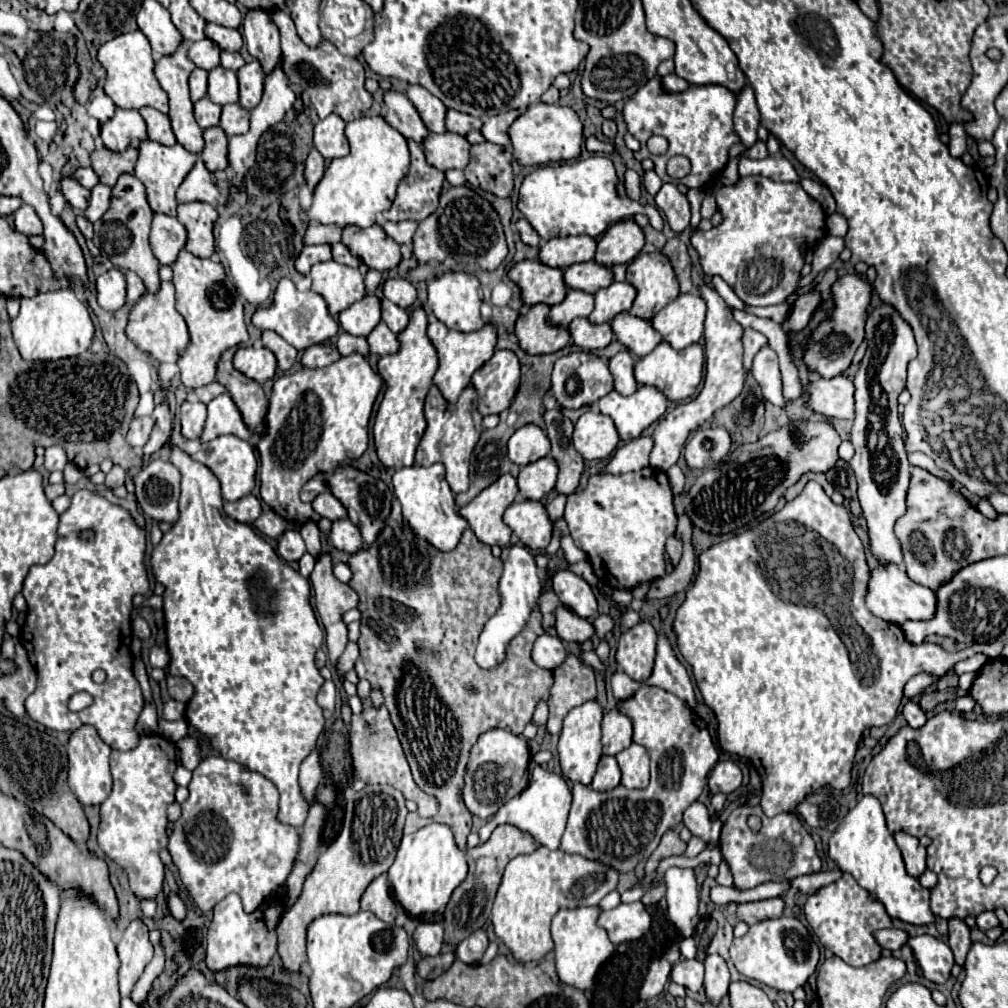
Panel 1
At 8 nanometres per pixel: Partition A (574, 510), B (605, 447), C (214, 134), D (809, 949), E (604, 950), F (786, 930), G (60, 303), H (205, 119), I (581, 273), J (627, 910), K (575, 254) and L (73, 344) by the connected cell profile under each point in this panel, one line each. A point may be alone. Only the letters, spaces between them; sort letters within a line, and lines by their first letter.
A
B
C
D F
E
G L
H
I
J
K

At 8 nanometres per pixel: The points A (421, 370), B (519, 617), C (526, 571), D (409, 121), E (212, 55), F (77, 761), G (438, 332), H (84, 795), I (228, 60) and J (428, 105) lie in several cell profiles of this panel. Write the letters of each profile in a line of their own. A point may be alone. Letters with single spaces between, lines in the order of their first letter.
A
B C
D
E
F H
G
I
J

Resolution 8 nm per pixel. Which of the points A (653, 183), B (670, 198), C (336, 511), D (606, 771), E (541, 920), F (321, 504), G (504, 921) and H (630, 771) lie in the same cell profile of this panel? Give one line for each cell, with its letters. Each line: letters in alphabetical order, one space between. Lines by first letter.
A
B
C F
D
E G
H

